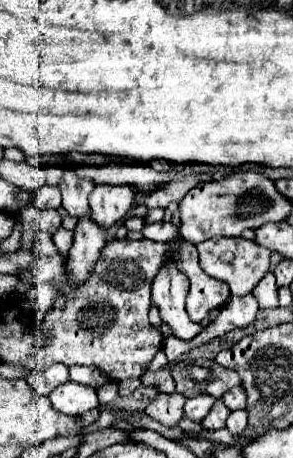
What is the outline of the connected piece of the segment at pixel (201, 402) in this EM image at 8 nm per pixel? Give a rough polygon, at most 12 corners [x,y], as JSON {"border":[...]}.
{"border":[[201,394],[185,402],[185,414],[197,424],[209,414],[215,398]]}

